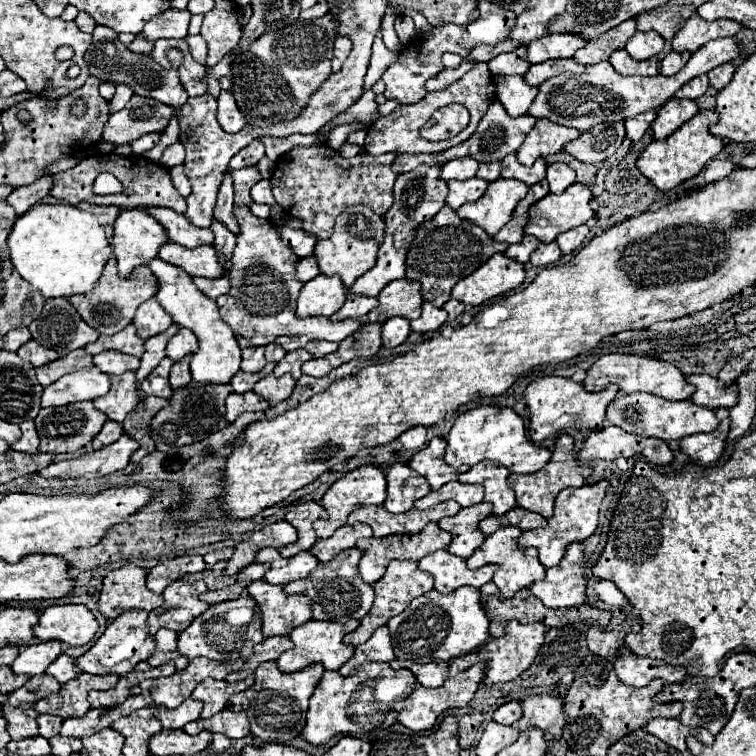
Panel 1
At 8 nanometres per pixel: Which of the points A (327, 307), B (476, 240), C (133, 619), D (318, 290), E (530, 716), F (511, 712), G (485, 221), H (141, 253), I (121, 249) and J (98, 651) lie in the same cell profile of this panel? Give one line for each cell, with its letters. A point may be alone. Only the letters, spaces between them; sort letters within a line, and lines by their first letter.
A D
B
C J
E
F
G
H I

